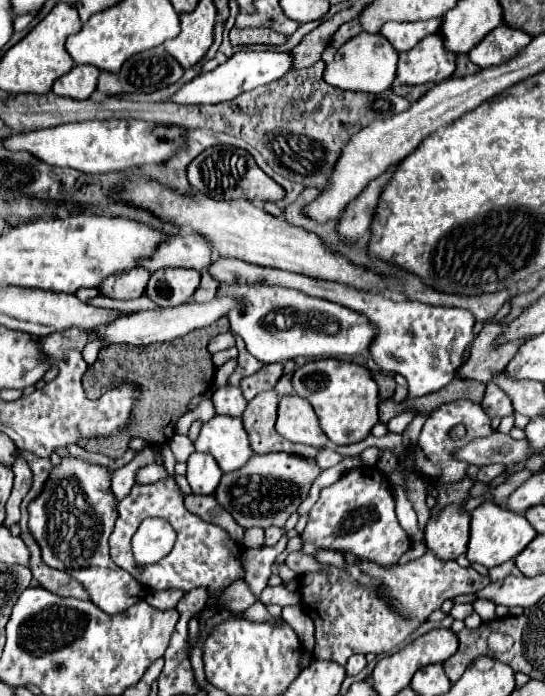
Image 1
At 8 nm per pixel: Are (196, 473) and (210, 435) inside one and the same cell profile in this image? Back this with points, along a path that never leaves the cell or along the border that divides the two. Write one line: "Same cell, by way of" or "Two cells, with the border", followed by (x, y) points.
Two cells, with the border (196, 452), (210, 453), (211, 455), (213, 455), (215, 461), (217, 462), (217, 465), (219, 465), (221, 471), (224, 474)

